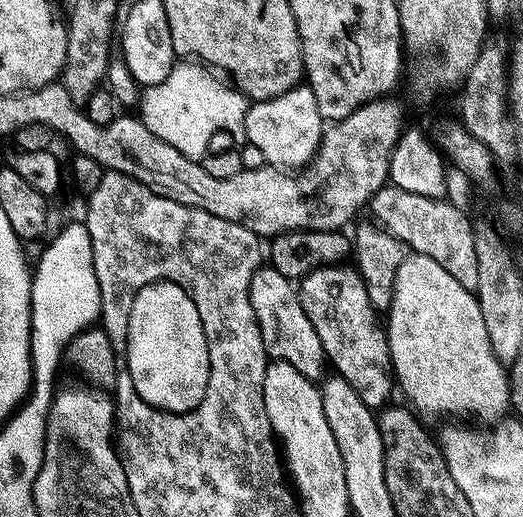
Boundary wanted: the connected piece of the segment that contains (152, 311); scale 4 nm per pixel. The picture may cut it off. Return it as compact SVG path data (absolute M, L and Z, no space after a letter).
M168 280L143 286L131 305L129 322L127 369L136 395L164 411L192 411L209 384L209 346L191 292Z

